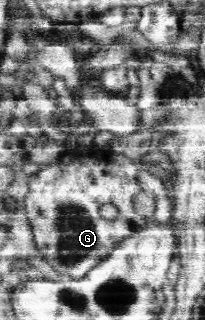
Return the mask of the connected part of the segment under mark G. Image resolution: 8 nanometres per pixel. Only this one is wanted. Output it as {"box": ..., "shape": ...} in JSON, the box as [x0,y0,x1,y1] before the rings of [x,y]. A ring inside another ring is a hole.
{"box":[25,145,174,277],"shape":[[[110,145],[66,150],[56,163],[29,175],[29,189],[25,195],[25,213],[36,249],[52,269],[68,277],[84,277],[118,243],[148,224],[170,224],[174,217],[173,204],[162,180],[144,170],[139,159],[116,153]],[[140,187],[146,187],[156,196],[156,213],[151,219],[138,216],[132,206],[132,197]],[[105,202],[113,203],[119,210],[114,221],[100,216],[100,206]]]}

